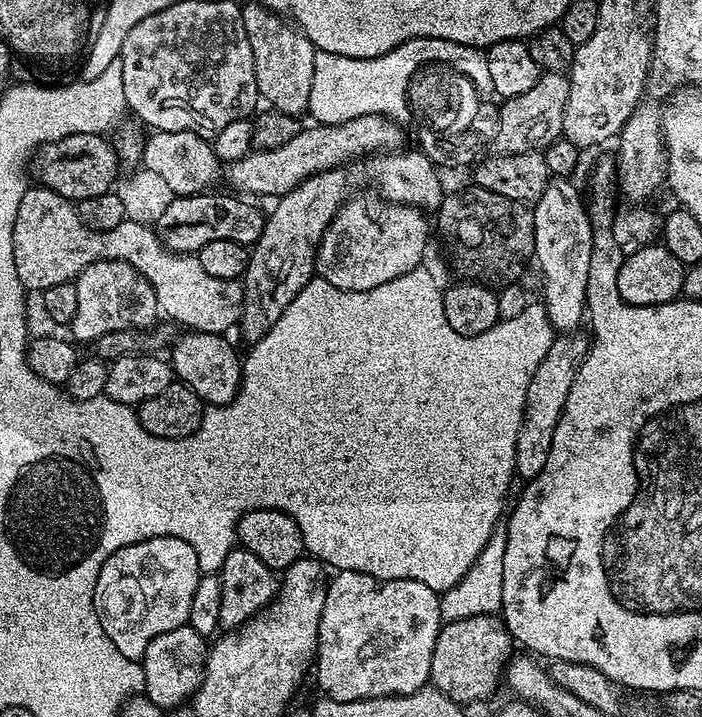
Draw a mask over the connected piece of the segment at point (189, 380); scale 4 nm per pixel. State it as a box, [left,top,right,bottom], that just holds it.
[170,330,242,406]

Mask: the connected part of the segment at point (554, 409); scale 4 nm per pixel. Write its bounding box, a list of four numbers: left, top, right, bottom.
[515,332,589,479]

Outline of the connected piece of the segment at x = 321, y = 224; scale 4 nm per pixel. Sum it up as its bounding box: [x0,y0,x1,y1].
[238,150,444,345]

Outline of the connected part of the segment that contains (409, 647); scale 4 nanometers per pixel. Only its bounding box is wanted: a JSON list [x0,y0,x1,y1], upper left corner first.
[314,571,440,701]

